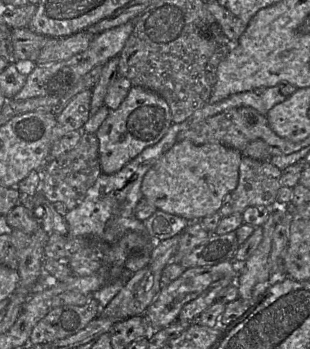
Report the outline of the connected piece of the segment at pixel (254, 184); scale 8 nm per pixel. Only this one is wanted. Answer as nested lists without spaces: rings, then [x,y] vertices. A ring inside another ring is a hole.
[[[242,156],[237,187],[219,209],[221,218],[242,214],[248,207],[274,204],[281,187],[280,178],[281,170],[269,161]]]

